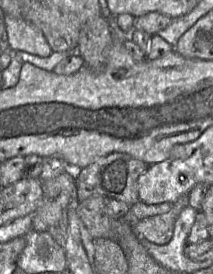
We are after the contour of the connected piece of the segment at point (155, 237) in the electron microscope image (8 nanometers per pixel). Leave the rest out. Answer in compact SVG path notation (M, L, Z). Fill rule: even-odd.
M183 195L173 204L170 212L139 221L134 226L134 233L139 239L146 239L158 245L169 243L174 233L176 218L187 206L189 206L189 196Z

